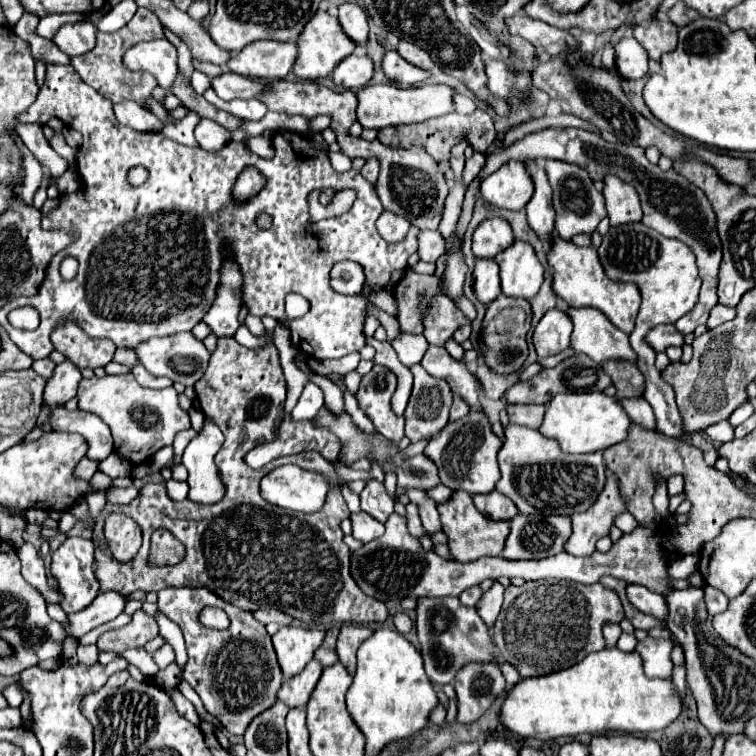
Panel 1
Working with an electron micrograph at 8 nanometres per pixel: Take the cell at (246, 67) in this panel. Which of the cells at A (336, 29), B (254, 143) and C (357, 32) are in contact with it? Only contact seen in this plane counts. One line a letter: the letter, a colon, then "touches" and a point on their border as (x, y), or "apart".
A: touches (296, 58)
B: apart
C: apart

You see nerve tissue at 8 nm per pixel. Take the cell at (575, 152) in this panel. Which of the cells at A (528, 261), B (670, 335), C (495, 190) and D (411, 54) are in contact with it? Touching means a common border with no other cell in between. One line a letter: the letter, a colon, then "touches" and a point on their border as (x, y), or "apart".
A: apart
B: touches (678, 331)
C: touches (517, 160)
D: apart

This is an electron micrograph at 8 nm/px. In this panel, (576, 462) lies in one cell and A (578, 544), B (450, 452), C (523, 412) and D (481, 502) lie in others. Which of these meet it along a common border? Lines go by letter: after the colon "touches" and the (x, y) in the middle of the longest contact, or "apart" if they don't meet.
A: touches (595, 501)
B: touches (498, 465)
C: touches (524, 426)
D: touches (508, 498)

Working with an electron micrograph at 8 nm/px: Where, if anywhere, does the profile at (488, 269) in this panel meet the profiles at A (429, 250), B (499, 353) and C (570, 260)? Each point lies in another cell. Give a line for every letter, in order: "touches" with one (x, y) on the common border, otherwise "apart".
A: apart
B: touches (494, 298)
C: apart

